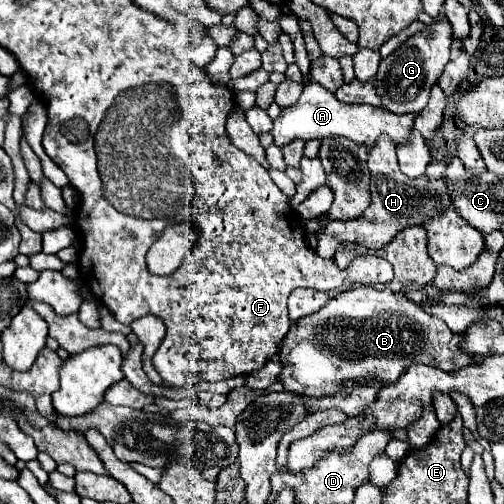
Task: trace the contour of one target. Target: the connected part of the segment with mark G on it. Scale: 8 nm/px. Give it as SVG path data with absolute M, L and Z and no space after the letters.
M448 21L430 25L428 31L416 33L404 45L400 45L392 55L380 61L376 75L376 93L382 107L392 113L418 113L426 107L430 99L430 89L442 75L446 63L450 61L452 27Z

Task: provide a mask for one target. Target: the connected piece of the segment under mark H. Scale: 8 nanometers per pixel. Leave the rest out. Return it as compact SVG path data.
M382 135L376 143L376 147L368 149L368 169L372 173L372 183L370 183L370 191L372 191L372 205L366 209L366 213L360 219L354 221L330 221L326 231L318 235L318 249L316 253L322 259L332 259L334 251L340 243L350 241L356 245L362 245L366 249L378 251L382 249L386 243L390 243L390 239L394 239L394 235L398 231L402 231L402 227L410 227L410 225L426 225L426 221L430 221L438 211L444 209L454 209L454 203L450 203L450 191L446 187L446 179L428 179L428 177L418 177L418 179L408 179L406 175L402 175L400 167L398 167L398 157L396 157L396 145Z

